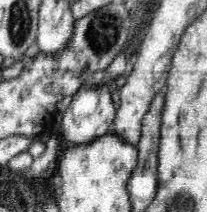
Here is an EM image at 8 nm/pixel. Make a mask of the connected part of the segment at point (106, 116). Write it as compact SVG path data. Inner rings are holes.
M108 85L81 88L63 112L59 136L66 146L92 142L111 131L115 114Z

